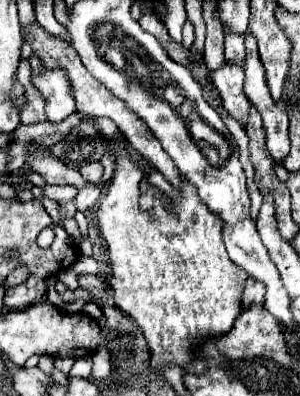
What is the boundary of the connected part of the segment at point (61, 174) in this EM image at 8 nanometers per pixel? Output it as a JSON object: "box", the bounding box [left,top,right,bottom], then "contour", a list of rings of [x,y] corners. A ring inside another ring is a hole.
{"box":[25,150,87,188],"contour":[[[33,150],[33,152],[29,152],[27,158],[25,158],[25,164],[33,172],[41,174],[47,184],[59,184],[59,186],[75,184],[77,188],[87,184],[87,182],[83,182],[81,174],[77,170],[71,170],[71,168],[63,166],[49,150]]]}

